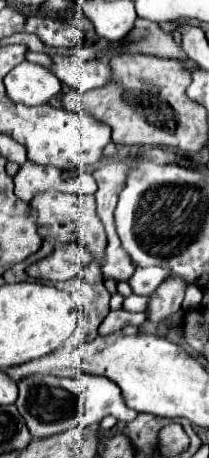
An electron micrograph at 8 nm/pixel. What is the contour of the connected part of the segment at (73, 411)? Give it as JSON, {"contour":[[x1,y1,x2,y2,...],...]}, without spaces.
{"contour":[[81,374,79,378,55,378,55,376,35,376,19,382,17,410,25,418,33,438,49,438,53,434,67,432,75,426,99,424,105,416,115,416,121,422,135,418,135,412,127,408,121,398,121,390,115,382,91,374]]}

